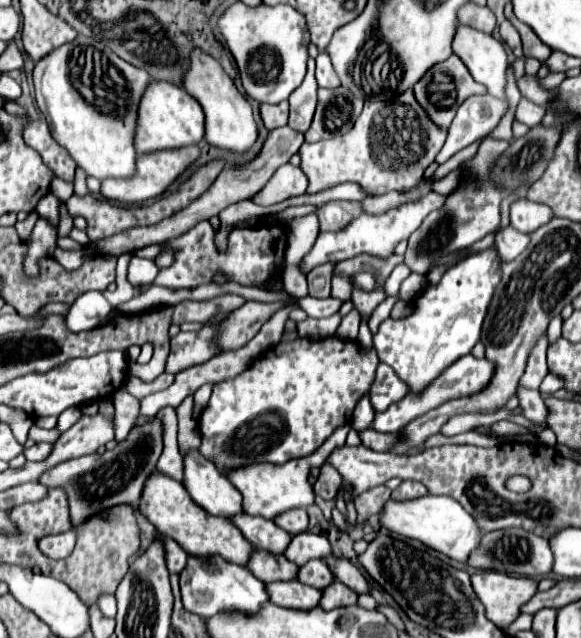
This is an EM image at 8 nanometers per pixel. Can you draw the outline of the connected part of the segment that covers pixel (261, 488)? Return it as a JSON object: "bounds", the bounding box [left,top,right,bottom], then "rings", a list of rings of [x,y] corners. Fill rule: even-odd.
{"bounds":[228,427,350,519],"rings":[[[342,427],[338,429],[330,439],[324,441],[324,445],[308,455],[308,457],[300,457],[300,459],[290,459],[288,463],[282,465],[272,465],[272,463],[252,463],[250,467],[240,467],[240,469],[232,469],[228,471],[228,479],[232,481],[232,485],[242,493],[242,509],[250,515],[260,515],[266,519],[276,517],[282,511],[294,509],[294,507],[308,507],[314,503],[314,491],[308,483],[308,475],[310,475],[310,467],[320,467],[326,457],[332,453],[332,449],[336,445],[342,445],[346,441],[350,427]]]}

